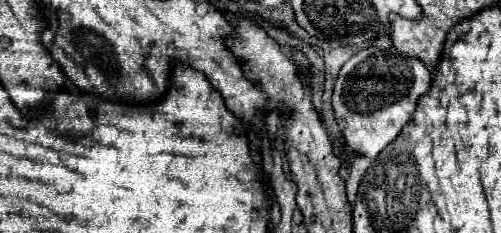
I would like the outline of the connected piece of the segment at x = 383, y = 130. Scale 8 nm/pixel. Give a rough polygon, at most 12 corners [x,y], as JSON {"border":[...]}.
{"border":[[393,47],[339,71],[347,149],[375,159],[413,119],[433,75]]}

